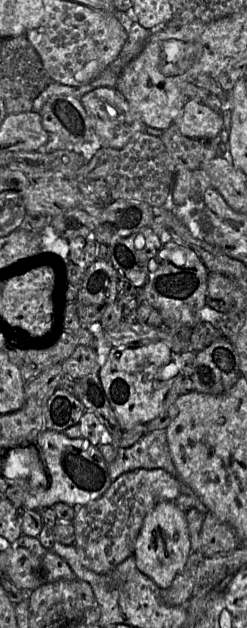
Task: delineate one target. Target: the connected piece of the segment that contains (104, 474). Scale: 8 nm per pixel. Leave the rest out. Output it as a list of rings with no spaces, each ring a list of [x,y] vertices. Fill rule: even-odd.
[[[45,429],[37,437],[35,448],[29,447],[23,445],[17,449],[20,453],[25,451],[22,455],[22,464],[30,474],[31,455],[38,453],[48,477],[48,484],[38,490],[24,490],[23,505],[27,509],[43,510],[58,502],[78,508],[98,499],[113,482],[99,446],[92,445],[87,439],[71,439],[63,432]]]

